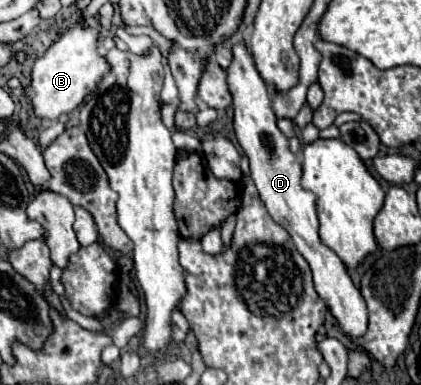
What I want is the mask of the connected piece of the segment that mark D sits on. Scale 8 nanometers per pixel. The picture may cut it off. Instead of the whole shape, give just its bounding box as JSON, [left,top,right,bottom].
[227,45,367,339]

